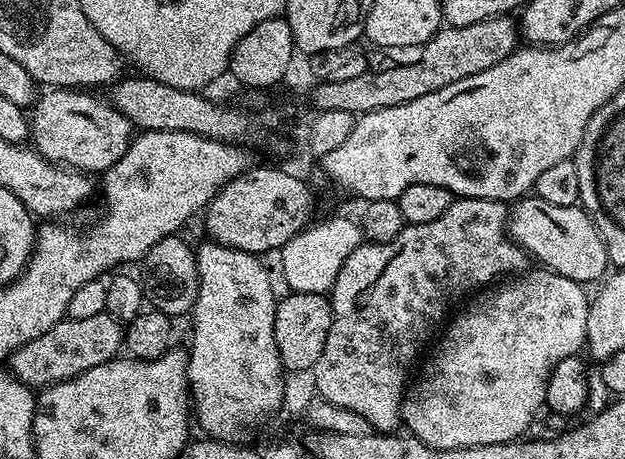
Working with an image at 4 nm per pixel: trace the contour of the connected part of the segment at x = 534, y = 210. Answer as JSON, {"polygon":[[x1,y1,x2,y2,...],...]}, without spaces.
{"polygon":[[535,197,517,199,510,207,508,233,535,262,536,259,540,262,537,264,562,277,570,277,570,281,575,283,595,284,603,280,609,270,606,245,592,218,579,205,550,205,550,201,542,201]]}

